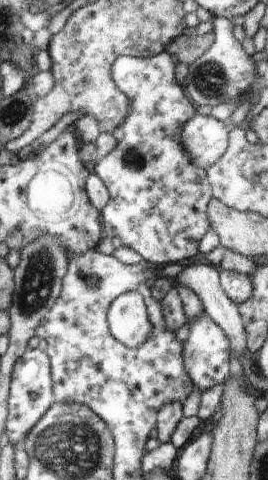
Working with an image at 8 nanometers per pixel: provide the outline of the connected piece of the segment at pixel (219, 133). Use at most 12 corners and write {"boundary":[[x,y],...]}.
{"boundary":[[196,114],[180,141],[206,171],[225,154],[227,122]]}

